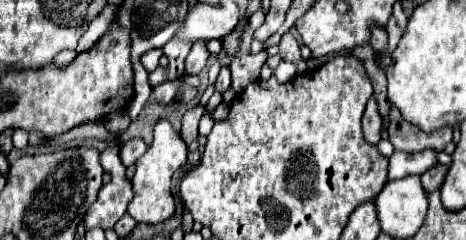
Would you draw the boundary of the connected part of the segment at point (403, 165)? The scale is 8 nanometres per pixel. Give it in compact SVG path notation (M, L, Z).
M422 150L422 152L394 152L390 156L388 174L390 178L404 178L412 174L424 174L428 168L438 164L438 152L436 150Z

